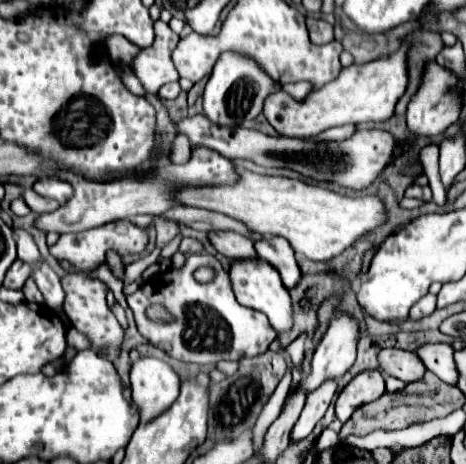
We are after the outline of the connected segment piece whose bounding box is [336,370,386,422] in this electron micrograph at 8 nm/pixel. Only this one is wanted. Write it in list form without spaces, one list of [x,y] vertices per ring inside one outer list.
[[[380,370],[360,372],[350,380],[350,384],[340,392],[336,400],[336,416],[340,422],[346,422],[358,406],[378,400],[386,392],[384,378]]]

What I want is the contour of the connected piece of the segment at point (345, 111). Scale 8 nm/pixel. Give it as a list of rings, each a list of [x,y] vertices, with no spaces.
[[[398,48],[392,56],[342,68],[336,80],[324,84],[320,90],[314,90],[304,100],[294,100],[284,90],[272,94],[264,104],[264,116],[278,134],[300,138],[312,138],[328,128],[344,124],[384,122],[394,116],[396,100],[404,94],[406,84],[406,48]]]

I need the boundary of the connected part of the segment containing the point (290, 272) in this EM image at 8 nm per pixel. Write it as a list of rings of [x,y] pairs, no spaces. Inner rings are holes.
[[[270,236],[270,238],[256,240],[254,248],[256,248],[256,252],[262,260],[270,262],[280,272],[280,278],[282,278],[286,288],[296,286],[302,272],[298,268],[296,256],[294,256],[292,246],[288,244],[288,240],[280,238],[280,236]]]

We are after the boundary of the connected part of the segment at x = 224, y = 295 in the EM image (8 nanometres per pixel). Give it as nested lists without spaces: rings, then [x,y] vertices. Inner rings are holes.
[[[190,254],[182,270],[172,270],[172,280],[148,280],[128,296],[128,304],[134,312],[140,334],[150,344],[164,350],[168,356],[190,364],[206,366],[218,364],[220,360],[256,358],[264,354],[278,336],[262,312],[238,304],[226,270],[210,254]],[[200,266],[210,266],[214,270],[214,278],[206,284],[194,278],[194,270]],[[156,302],[172,312],[174,322],[158,324],[148,320],[146,308]]]

